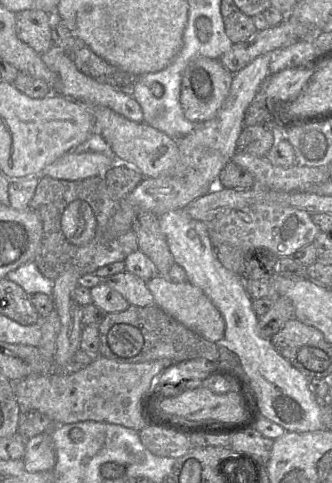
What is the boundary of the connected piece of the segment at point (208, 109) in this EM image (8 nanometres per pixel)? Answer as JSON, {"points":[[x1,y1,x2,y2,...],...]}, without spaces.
{"points":[[200,57,192,61,181,85,184,116,193,123,214,118,229,94,233,76,217,59]]}

